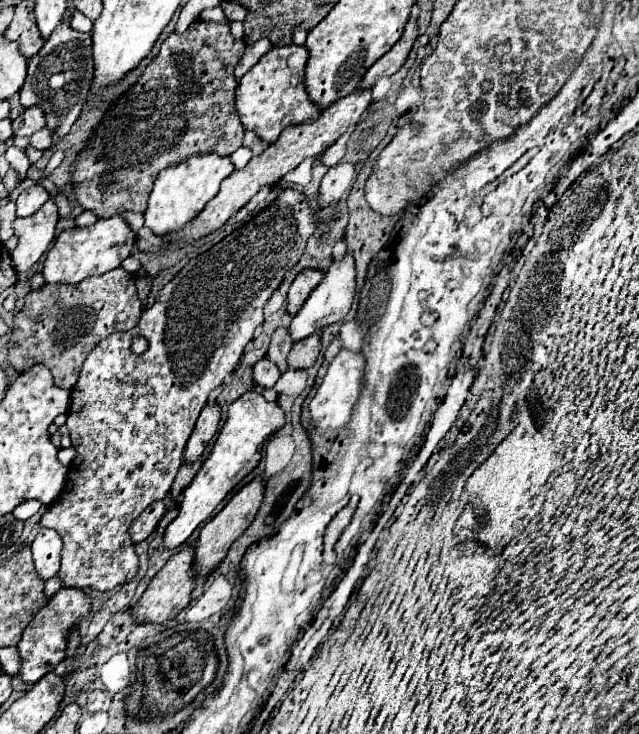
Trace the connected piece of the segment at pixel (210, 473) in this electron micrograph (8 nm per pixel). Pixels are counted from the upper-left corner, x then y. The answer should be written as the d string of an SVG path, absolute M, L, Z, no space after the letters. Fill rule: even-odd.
M248 391L228 407L226 423L220 429L210 455L204 459L204 463L202 463L200 471L196 473L196 477L192 479L192 483L184 489L182 501L178 507L178 515L164 531L162 541L168 549L176 549L178 545L182 545L192 535L192 531L204 519L208 519L212 515L216 505L232 491L232 487L236 483L240 483L258 465L258 461L262 457L264 443L282 425L284 425L282 409L276 403L266 401L266 397L260 391Z

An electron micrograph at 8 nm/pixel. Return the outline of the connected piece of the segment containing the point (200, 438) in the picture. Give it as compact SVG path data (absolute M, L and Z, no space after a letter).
M208 401L208 405L204 405L198 421L196 421L196 427L188 439L188 445L186 445L186 453L184 453L184 459L190 463L190 461L196 461L206 445L212 441L212 437L216 435L218 431L218 423L220 423L220 405L216 401Z

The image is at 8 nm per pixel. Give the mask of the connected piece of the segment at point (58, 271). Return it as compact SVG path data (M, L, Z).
M114 215L110 219L98 219L90 227L74 227L62 231L46 255L42 275L46 283L80 283L86 277L108 273L120 267L120 263L130 255L134 241L136 235L130 231L120 215Z

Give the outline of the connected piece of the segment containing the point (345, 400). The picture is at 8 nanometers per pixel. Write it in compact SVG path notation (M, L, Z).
M340 349L340 353L334 357L322 385L318 387L318 393L310 401L312 425L316 427L318 433L324 435L328 429L344 429L346 427L346 423L350 421L350 411L352 411L352 407L354 407L354 403L360 395L362 369L364 369L364 359L362 359L360 353Z

